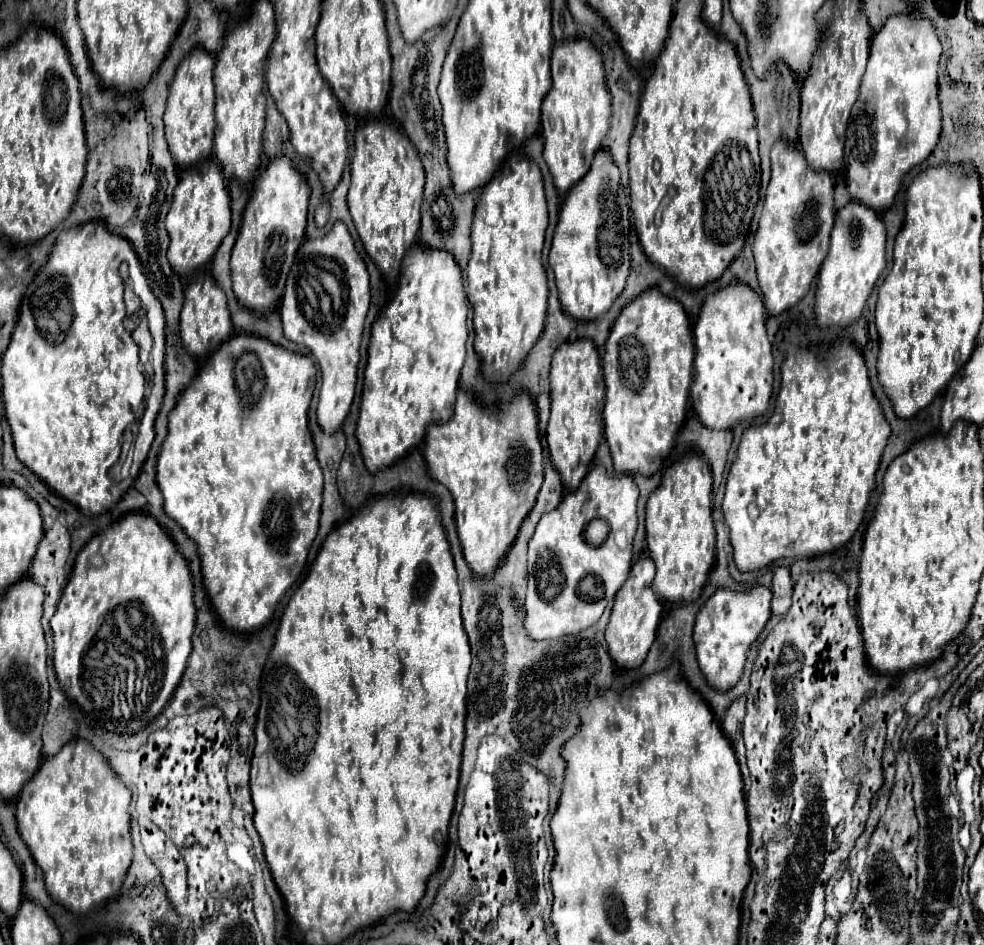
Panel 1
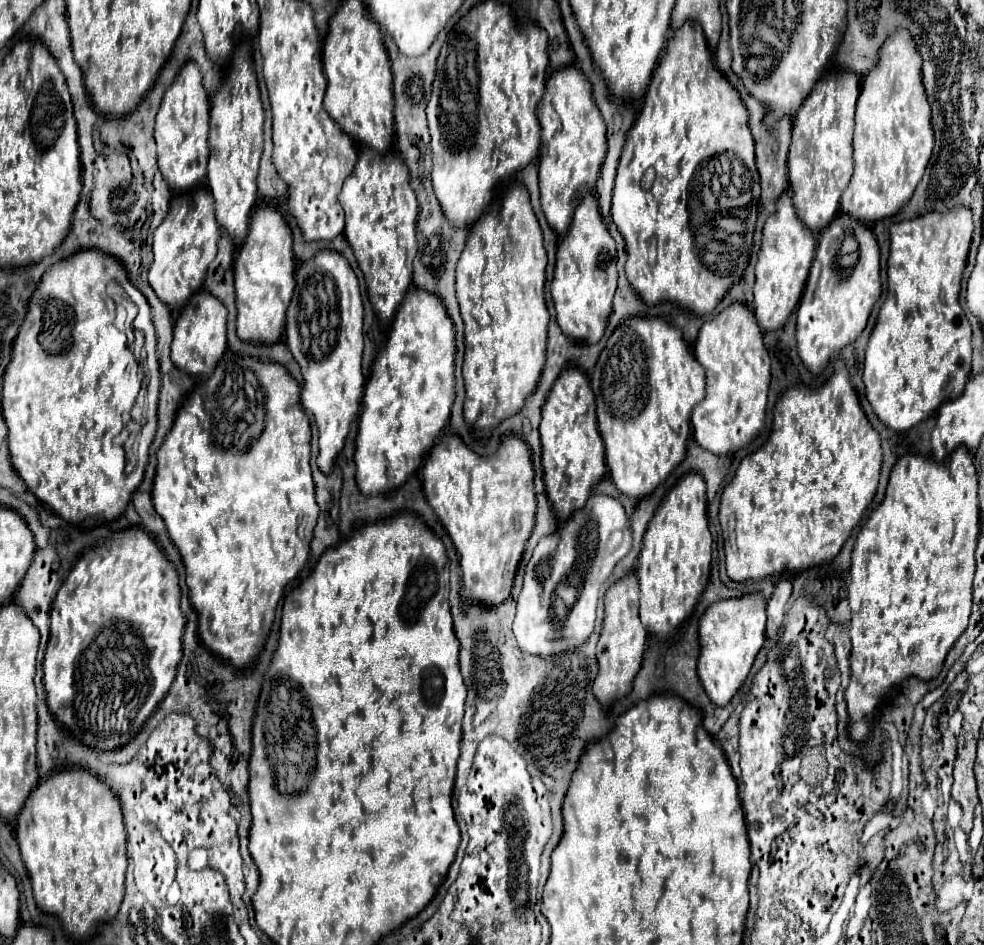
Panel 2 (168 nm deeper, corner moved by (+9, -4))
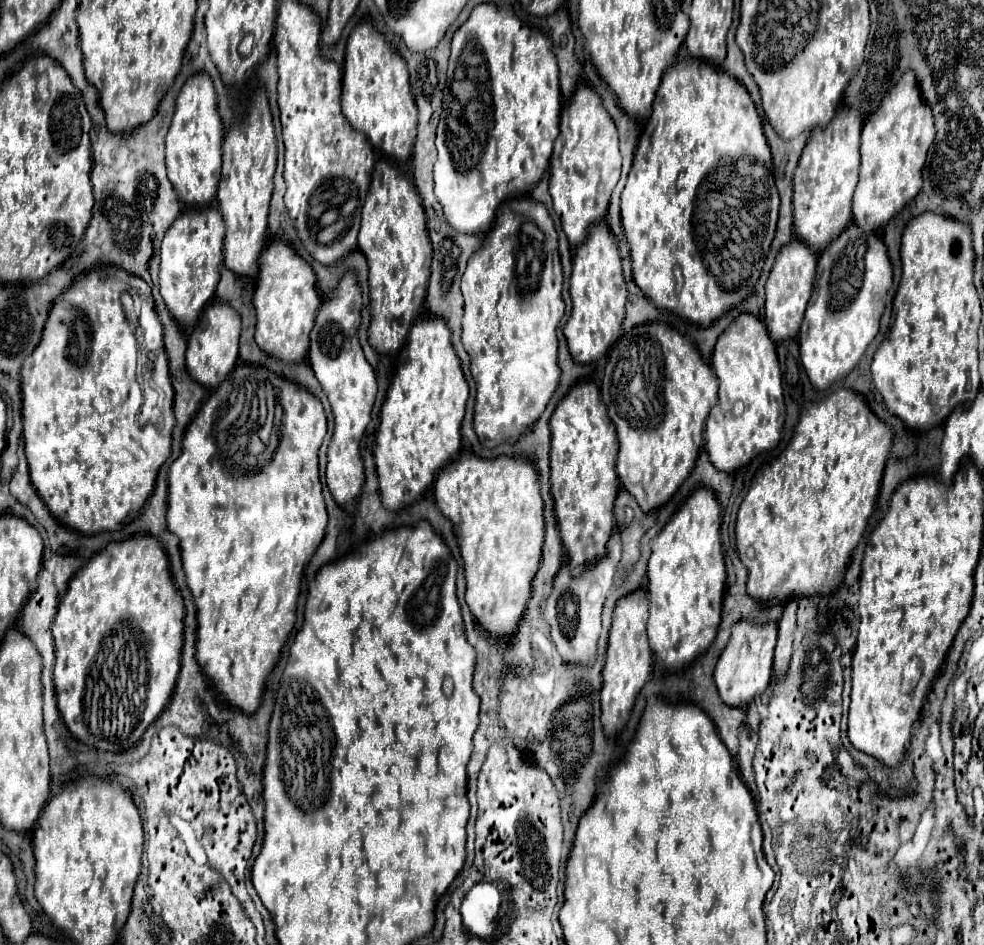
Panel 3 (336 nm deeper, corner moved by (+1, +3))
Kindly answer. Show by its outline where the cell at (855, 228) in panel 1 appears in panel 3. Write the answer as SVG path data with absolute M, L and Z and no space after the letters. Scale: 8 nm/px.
M851 223L821 255L817 261L817 275L813 283L813 295L807 305L801 331L799 331L799 345L801 345L801 363L817 389L827 389L833 381L845 377L863 357L867 345L875 339L879 331L881 313L885 309L885 295L893 283L893 269L887 255L887 247L883 239L875 233L861 229L859 225Z

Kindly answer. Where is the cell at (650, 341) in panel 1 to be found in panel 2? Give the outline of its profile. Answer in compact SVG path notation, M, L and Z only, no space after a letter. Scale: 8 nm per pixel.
M631 318L607 340L607 346L591 374L591 388L595 392L599 432L605 442L605 462L611 482L627 496L651 496L655 488L679 466L679 462L683 462L691 432L691 410L705 394L703 366L699 366L695 356L689 352L681 330L661 318Z

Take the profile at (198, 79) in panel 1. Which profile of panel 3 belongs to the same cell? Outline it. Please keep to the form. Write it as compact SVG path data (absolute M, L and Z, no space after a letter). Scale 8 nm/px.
M195 73L185 81L175 103L175 113L167 133L167 171L179 199L189 205L207 207L213 203L221 175L223 123L217 113L213 81L207 73Z

